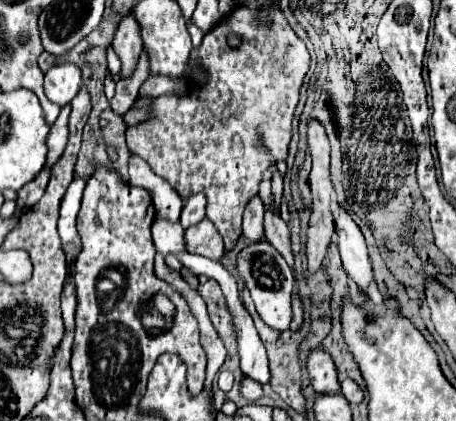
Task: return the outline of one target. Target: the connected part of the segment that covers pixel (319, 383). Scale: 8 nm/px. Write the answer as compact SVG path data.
M323 349L311 351L307 359L307 371L309 371L309 379L317 393L339 393L341 391L341 385L337 379L337 367L331 355L325 353Z

